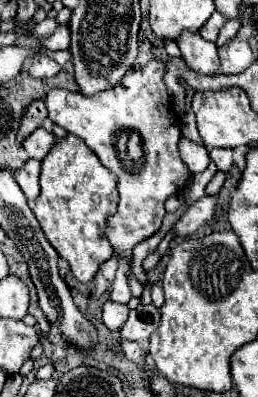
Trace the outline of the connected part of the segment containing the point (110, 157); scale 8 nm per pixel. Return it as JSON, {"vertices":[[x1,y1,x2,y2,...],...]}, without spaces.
{"vertices":[[151,60,149,64,123,76,121,84,105,92,85,96,81,92,69,92,65,88,51,88,45,98,47,116,53,124,79,136,119,178,119,204,117,212,107,218,105,236,113,250,123,254,119,258,119,270,111,286,109,300,127,304,131,290,125,276,125,262,129,262,131,250,137,242,149,238,161,228,165,216,165,200,181,192,191,178,189,168,179,156,179,120,173,118,169,94,163,82,165,62]]}

